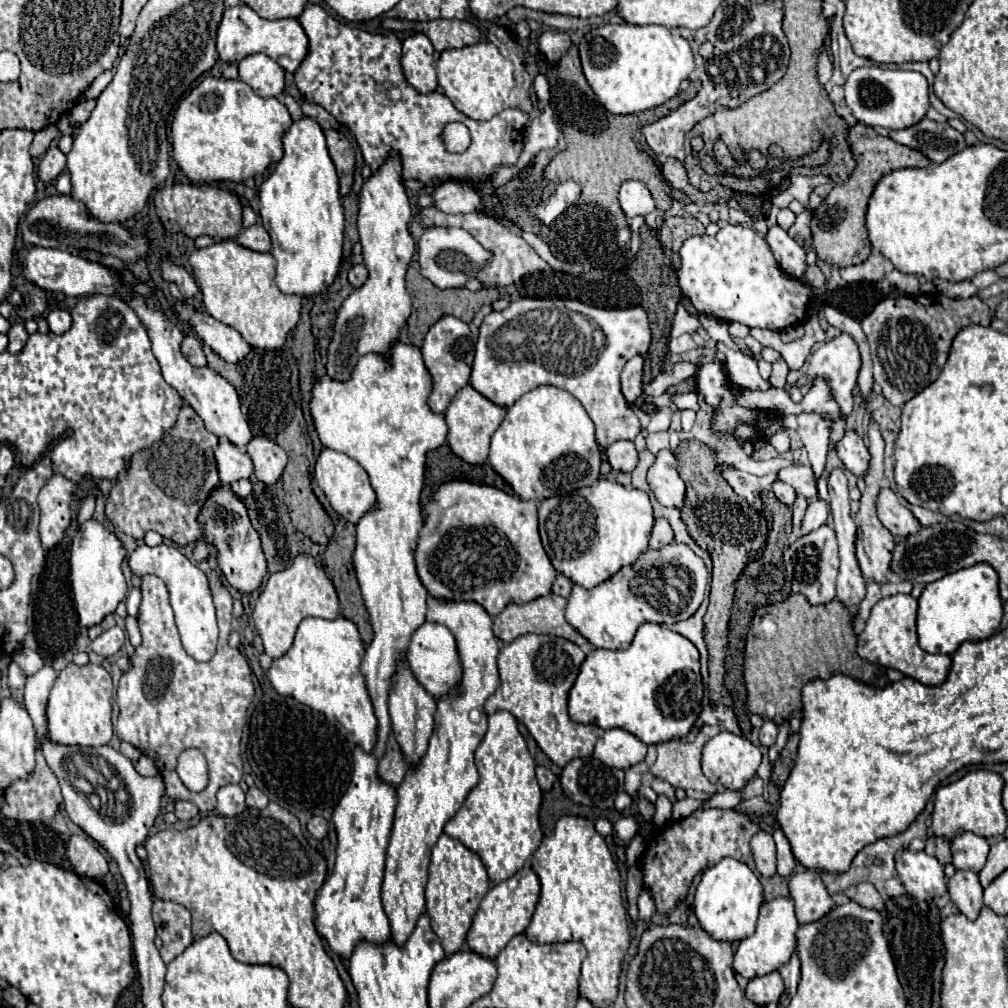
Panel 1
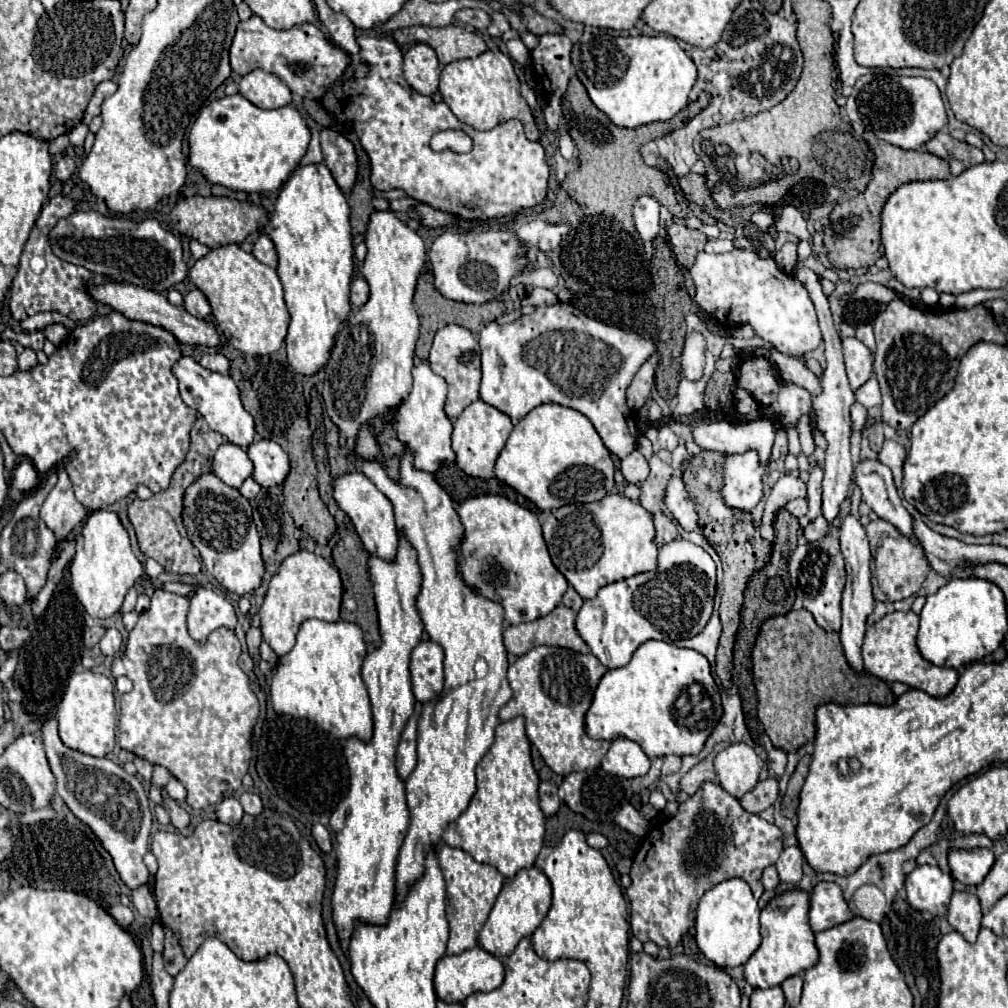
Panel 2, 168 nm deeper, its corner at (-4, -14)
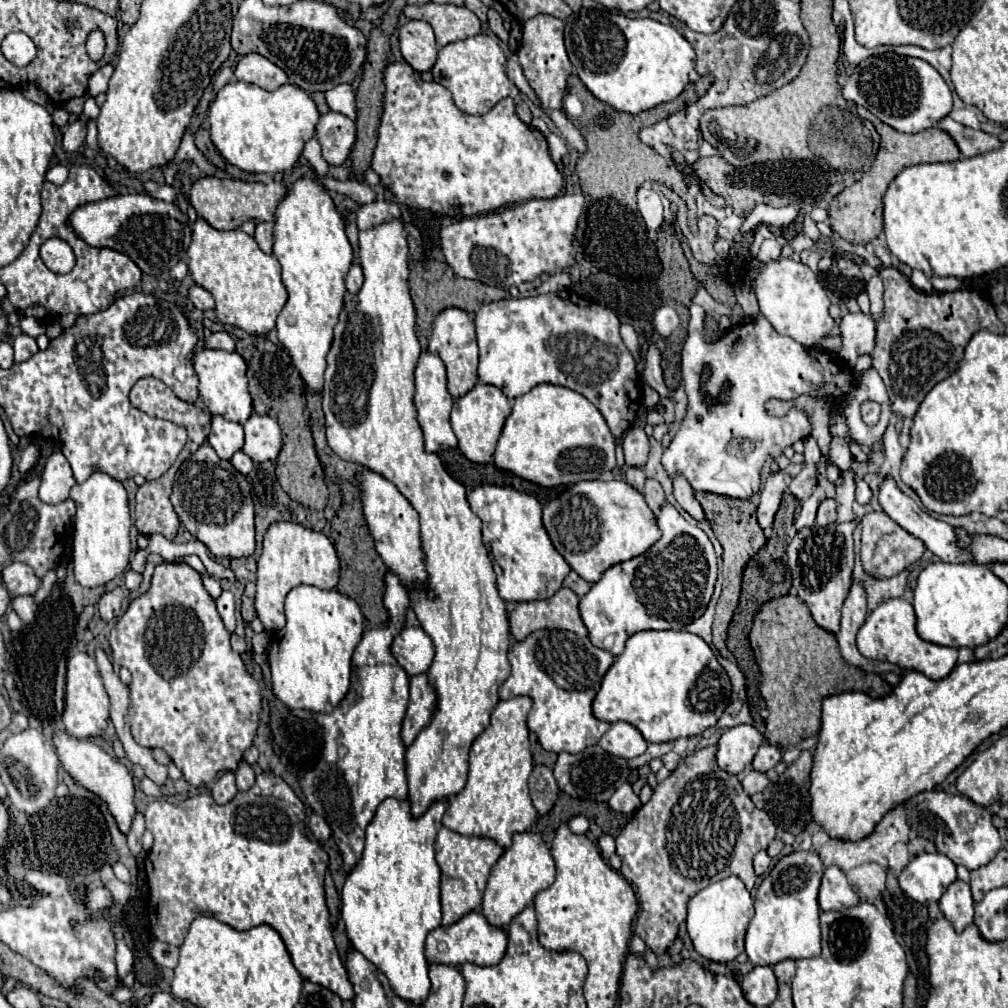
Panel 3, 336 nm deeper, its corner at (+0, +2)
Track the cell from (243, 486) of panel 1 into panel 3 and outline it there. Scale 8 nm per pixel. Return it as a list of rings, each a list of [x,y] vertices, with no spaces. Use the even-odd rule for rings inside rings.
[[[240,450],[230,458],[230,462],[232,462],[232,466],[234,466],[240,474],[244,474],[244,476],[252,470],[252,460],[250,460],[244,452],[240,452]]]

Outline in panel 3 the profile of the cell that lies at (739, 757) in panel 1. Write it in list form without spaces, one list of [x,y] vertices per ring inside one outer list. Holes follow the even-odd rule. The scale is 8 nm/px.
[[[748,724],[728,728],[718,742],[718,766],[728,774],[740,774],[752,762],[764,736]]]

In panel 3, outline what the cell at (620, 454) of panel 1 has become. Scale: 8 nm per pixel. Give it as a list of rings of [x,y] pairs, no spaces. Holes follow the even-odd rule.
[[[638,426],[630,428],[622,440],[622,446],[624,446],[624,456],[626,456],[628,466],[642,468],[646,464],[646,460],[648,460],[648,436],[642,428],[638,428]]]

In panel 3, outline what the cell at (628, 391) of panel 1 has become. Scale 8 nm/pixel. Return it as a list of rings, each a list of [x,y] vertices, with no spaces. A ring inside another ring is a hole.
[[[622,324],[622,326],[620,326],[620,336],[622,336],[626,348],[634,354],[634,358],[640,360],[640,340],[638,340],[636,330],[634,330],[630,324]]]

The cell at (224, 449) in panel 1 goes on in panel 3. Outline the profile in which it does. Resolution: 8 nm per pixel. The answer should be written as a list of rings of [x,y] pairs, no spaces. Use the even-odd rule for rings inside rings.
[[[212,416],[212,428],[208,434],[208,442],[220,458],[230,460],[230,456],[236,450],[240,450],[244,444],[242,426],[236,422],[230,422],[222,416]]]

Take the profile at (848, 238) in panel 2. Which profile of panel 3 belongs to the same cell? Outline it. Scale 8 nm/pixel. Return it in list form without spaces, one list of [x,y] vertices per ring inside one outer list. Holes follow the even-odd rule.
[[[858,108],[858,114],[866,120],[870,120],[882,142],[880,142],[880,150],[876,154],[876,160],[872,164],[872,168],[862,176],[862,180],[854,182],[850,188],[842,190],[828,208],[830,214],[830,226],[832,230],[854,244],[868,244],[872,242],[880,230],[884,228],[884,220],[882,220],[882,208],[884,208],[884,192],[888,188],[888,184],[906,168],[912,164],[922,164],[922,162],[954,162],[960,158],[960,150],[956,146],[956,142],[952,140],[952,136],[948,136],[948,132],[940,130],[940,128],[926,128],[924,132],[918,134],[904,134],[898,132],[894,128],[890,128],[888,124],[880,122],[874,114],[870,114],[866,108]]]

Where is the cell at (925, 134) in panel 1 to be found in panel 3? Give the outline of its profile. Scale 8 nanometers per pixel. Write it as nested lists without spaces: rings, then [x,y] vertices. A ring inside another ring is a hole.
[[[950,116],[940,120],[938,128],[948,132],[956,140],[956,144],[958,144],[964,158],[978,156],[978,154],[984,154],[984,152],[990,152],[990,150],[996,150],[996,148],[1002,146],[998,136],[992,136],[992,134],[986,134],[982,130],[972,130],[968,126],[962,126],[960,122],[954,122]]]

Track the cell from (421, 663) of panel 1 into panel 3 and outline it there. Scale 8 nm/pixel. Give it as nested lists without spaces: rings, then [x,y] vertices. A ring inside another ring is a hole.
[[[420,626],[402,628],[392,642],[392,654],[408,676],[416,676],[430,668],[434,646],[430,636]]]

